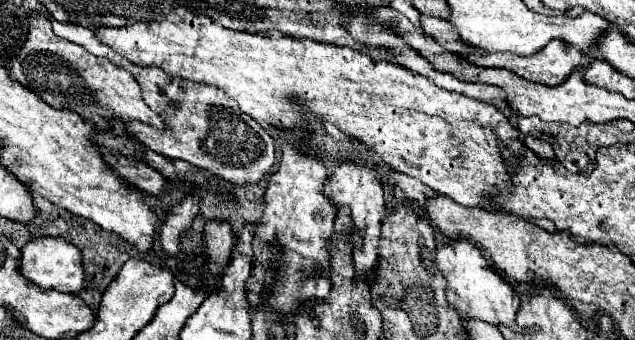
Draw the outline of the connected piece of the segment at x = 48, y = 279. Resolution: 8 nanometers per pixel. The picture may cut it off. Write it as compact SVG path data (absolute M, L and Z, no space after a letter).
M33 238L21 250L21 272L33 284L41 288L55 288L59 292L79 294L85 288L85 268L83 268L83 254L77 246L63 238Z

